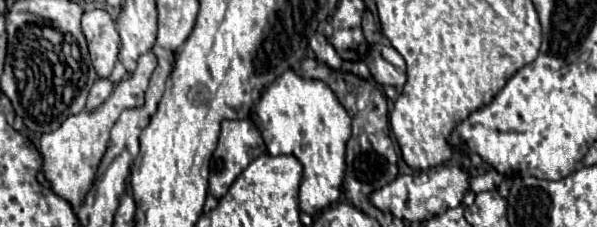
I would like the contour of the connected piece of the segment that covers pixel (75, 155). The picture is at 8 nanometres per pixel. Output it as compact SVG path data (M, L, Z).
M152 51L142 55L138 59L138 69L134 71L134 75L130 75L126 81L120 81L102 107L98 107L94 113L82 111L80 115L72 115L62 123L60 129L56 129L48 135L42 135L42 139L40 139L42 171L52 185L52 191L58 197L66 199L74 209L78 209L84 203L88 191L94 187L94 179L96 179L100 161L110 143L110 129L120 119L120 113L124 109L136 109L136 107L144 105L144 93L148 89L156 63L158 63L158 59Z

